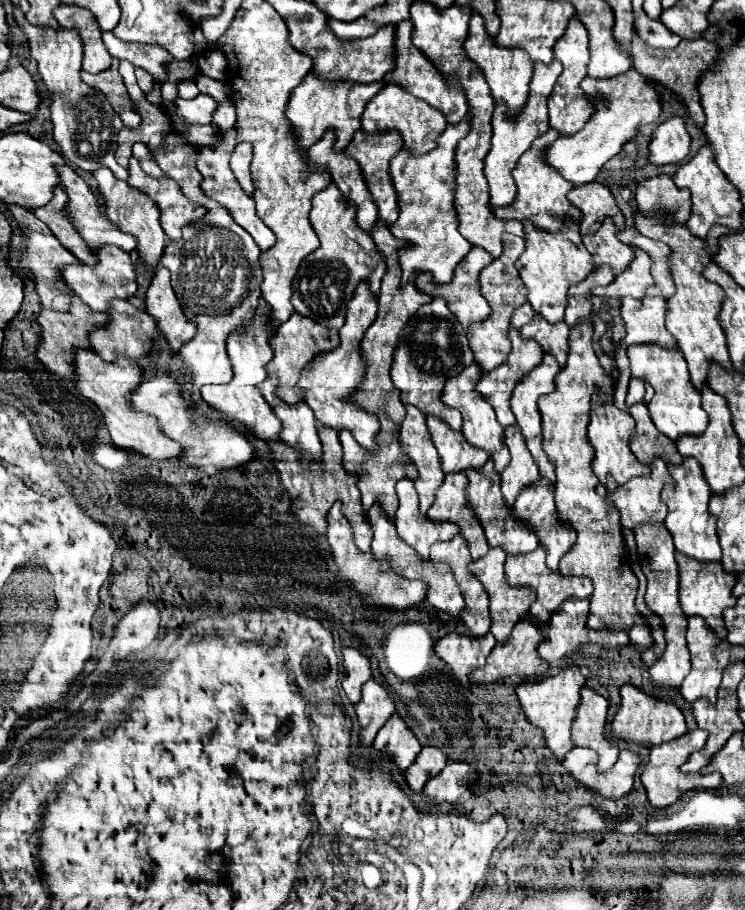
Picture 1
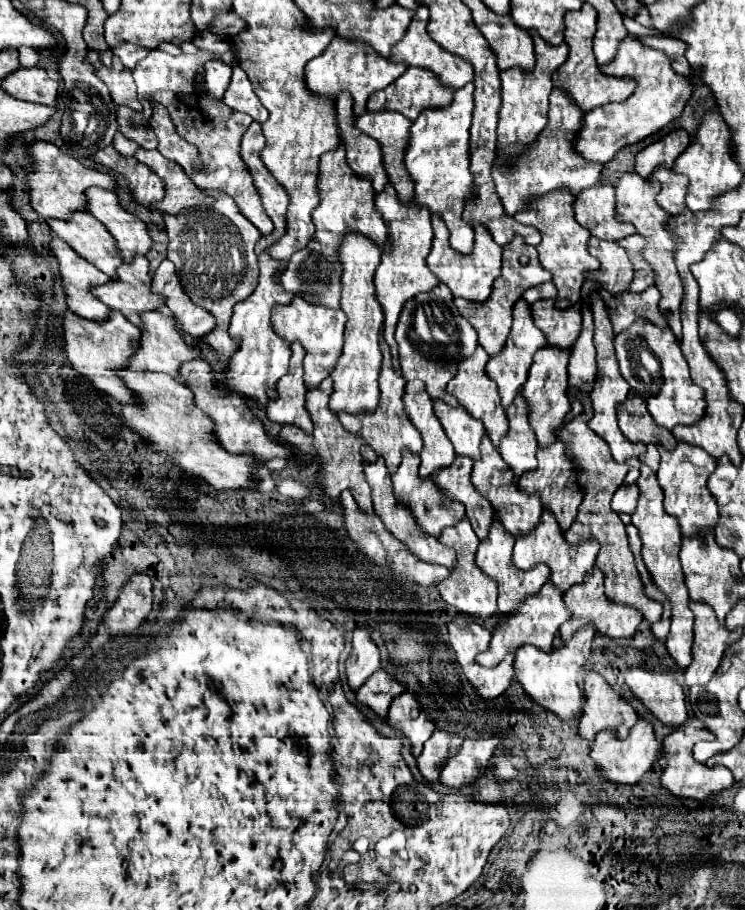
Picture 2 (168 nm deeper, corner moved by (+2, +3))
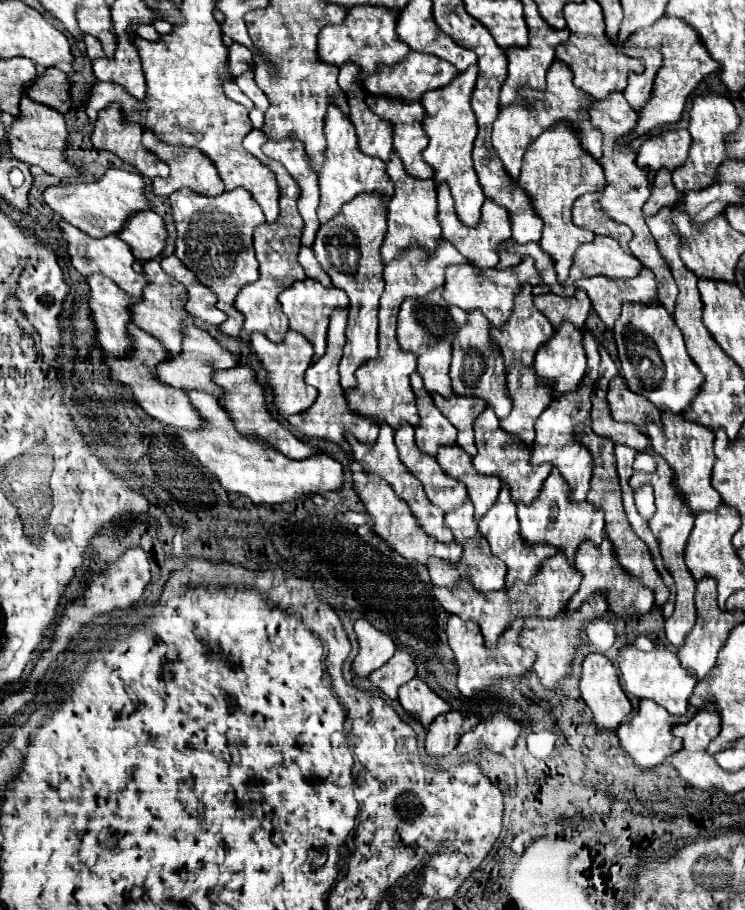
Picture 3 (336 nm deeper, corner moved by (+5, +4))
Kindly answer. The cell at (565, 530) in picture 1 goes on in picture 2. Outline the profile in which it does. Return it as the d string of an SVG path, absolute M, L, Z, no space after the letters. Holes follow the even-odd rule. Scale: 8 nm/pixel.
M555 442L549 448L551 450L539 448L539 452L537 452L537 460L539 460L537 470L523 474L523 478L517 482L517 486L519 486L521 492L525 492L529 496L539 496L541 504L555 516L559 528L565 532L575 522L575 516L577 516L577 510L579 510L579 504L581 504L583 496L579 492L577 480L575 480L575 466L565 458L563 444Z

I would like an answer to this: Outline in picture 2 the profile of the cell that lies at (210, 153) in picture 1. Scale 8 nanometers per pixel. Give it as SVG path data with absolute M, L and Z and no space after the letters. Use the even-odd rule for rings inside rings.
M159 48L151 50L137 64L137 68L133 72L143 110L133 112L131 108L119 106L117 108L117 122L119 122L121 132L129 140L135 140L141 148L146 150L156 149L157 138L155 138L153 130L149 130L149 128L131 128L131 120L145 126L149 116L151 116L151 104L153 102L163 104L169 110L173 124L177 124L179 136L183 136L187 142L195 144L197 150L199 150L203 170L193 176L193 182L201 190L209 190L209 192L211 190L221 190L221 192L229 194L237 202L241 214L247 216L247 220L251 220L251 224L255 224L255 228L259 228L259 232L263 236L269 236L273 232L273 222L265 214L265 210L261 206L261 200L259 200L259 194L253 186L253 180L247 174L247 166L243 164L243 160L239 156L239 140L241 140L243 132L249 128L249 124L253 122L253 118L249 114L241 114L241 112L231 110L221 100L219 102L211 100L205 94L205 90L199 88L199 80L203 80L203 64L211 58L213 58L213 54L203 52L203 50L199 50L193 56L189 56L189 54L171 56L171 54L167 54Z

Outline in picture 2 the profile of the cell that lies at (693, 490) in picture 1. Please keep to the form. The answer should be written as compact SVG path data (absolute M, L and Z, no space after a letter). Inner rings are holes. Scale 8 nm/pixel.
M677 442L675 450L671 452L667 452L665 448L661 448L659 452L661 466L657 470L657 480L665 492L665 512L678 519L683 536L697 536L701 530L713 528L717 524L719 512L713 496L707 492L707 478L715 470L717 460L711 458L703 448L685 442Z

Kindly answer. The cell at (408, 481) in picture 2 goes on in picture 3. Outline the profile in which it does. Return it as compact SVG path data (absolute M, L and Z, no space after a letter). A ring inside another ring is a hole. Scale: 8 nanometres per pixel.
M402 423L400 431L396 431L396 445L402 463L424 483L426 495L432 503L444 509L456 509L460 507L460 503L464 503L468 495L464 491L464 483L452 479L450 475L444 475L444 471L440 471L440 465L436 463L436 457L424 455L424 451L416 447L414 427Z

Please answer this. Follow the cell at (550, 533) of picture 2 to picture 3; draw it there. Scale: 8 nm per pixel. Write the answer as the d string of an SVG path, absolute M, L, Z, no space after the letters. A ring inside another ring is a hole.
M556 469L550 471L540 495L532 503L518 503L518 519L522 535L528 543L550 543L556 549L564 551L568 559L574 559L580 541L590 539L598 545L604 533L604 511L588 501L572 503L572 499L568 499L568 485Z

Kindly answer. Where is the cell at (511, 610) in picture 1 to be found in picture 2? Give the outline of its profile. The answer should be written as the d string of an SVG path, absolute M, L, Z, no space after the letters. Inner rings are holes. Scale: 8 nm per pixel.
M497 522L491 524L491 530L489 530L489 536L487 540L483 540L477 548L477 556L475 556L475 564L487 574L491 576L491 580L497 582L497 588L499 588L499 614L501 616L507 616L513 612L513 608L519 608L519 604L523 604L523 600L535 596L541 586L547 582L549 578L549 568L545 564L539 564L527 572L523 570L517 570L513 564L511 564L511 550L513 550L513 536L509 532L505 532Z

